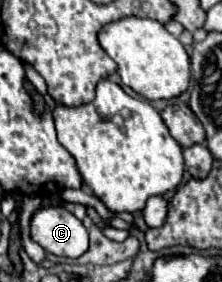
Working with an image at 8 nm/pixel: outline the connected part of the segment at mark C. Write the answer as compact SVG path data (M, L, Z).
M62 206L38 210L30 220L30 236L54 256L78 258L88 250L88 230Z

